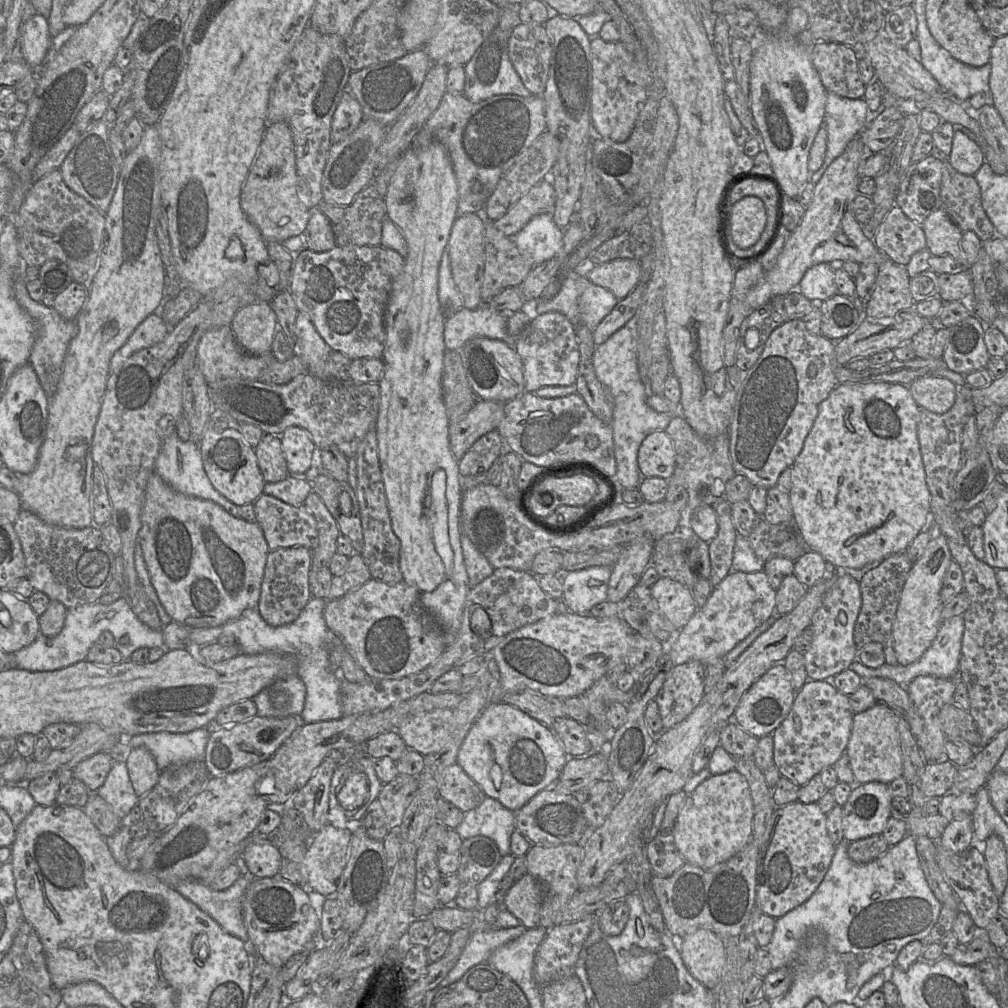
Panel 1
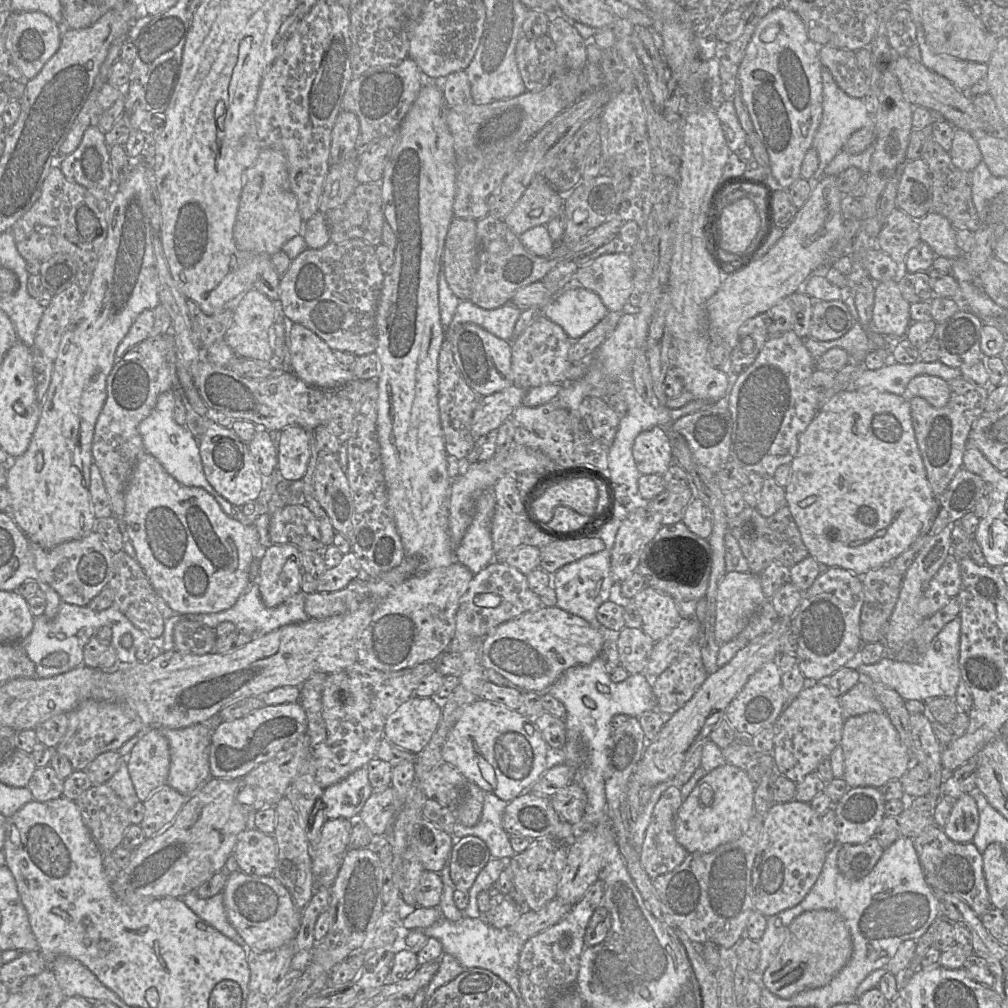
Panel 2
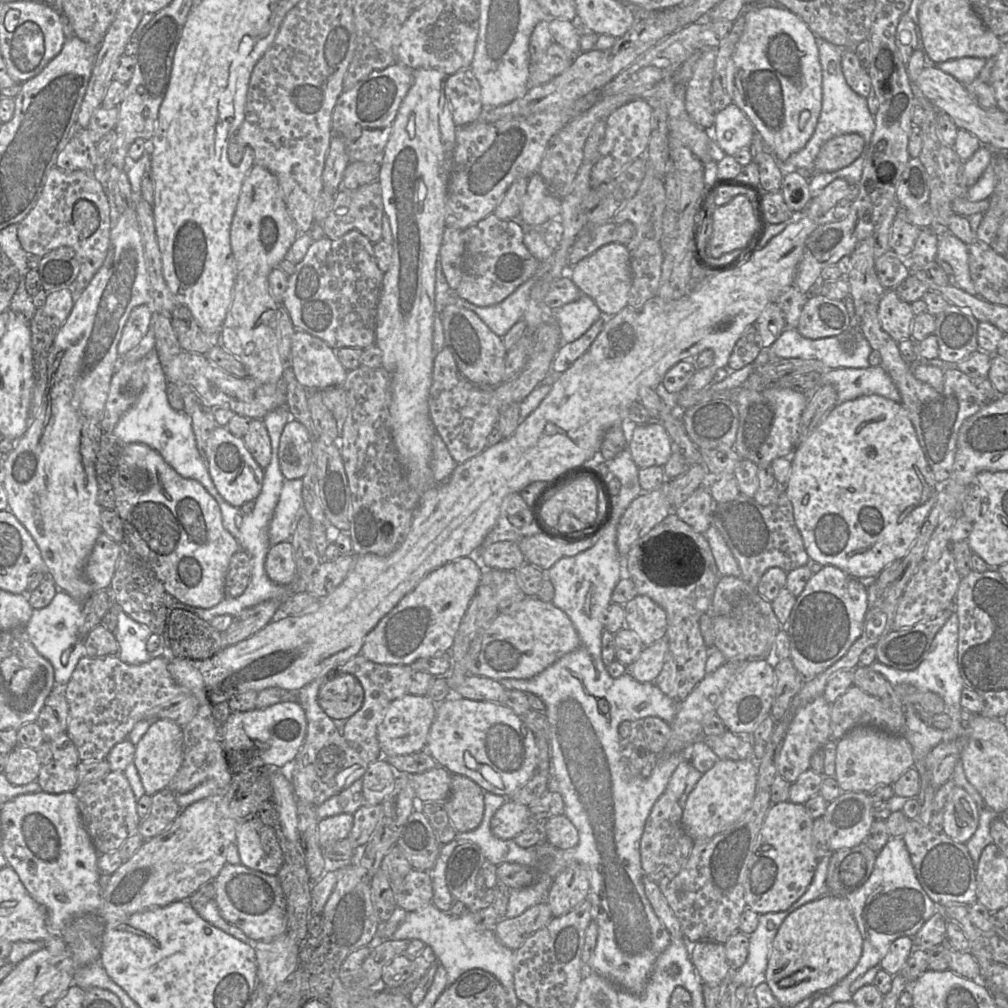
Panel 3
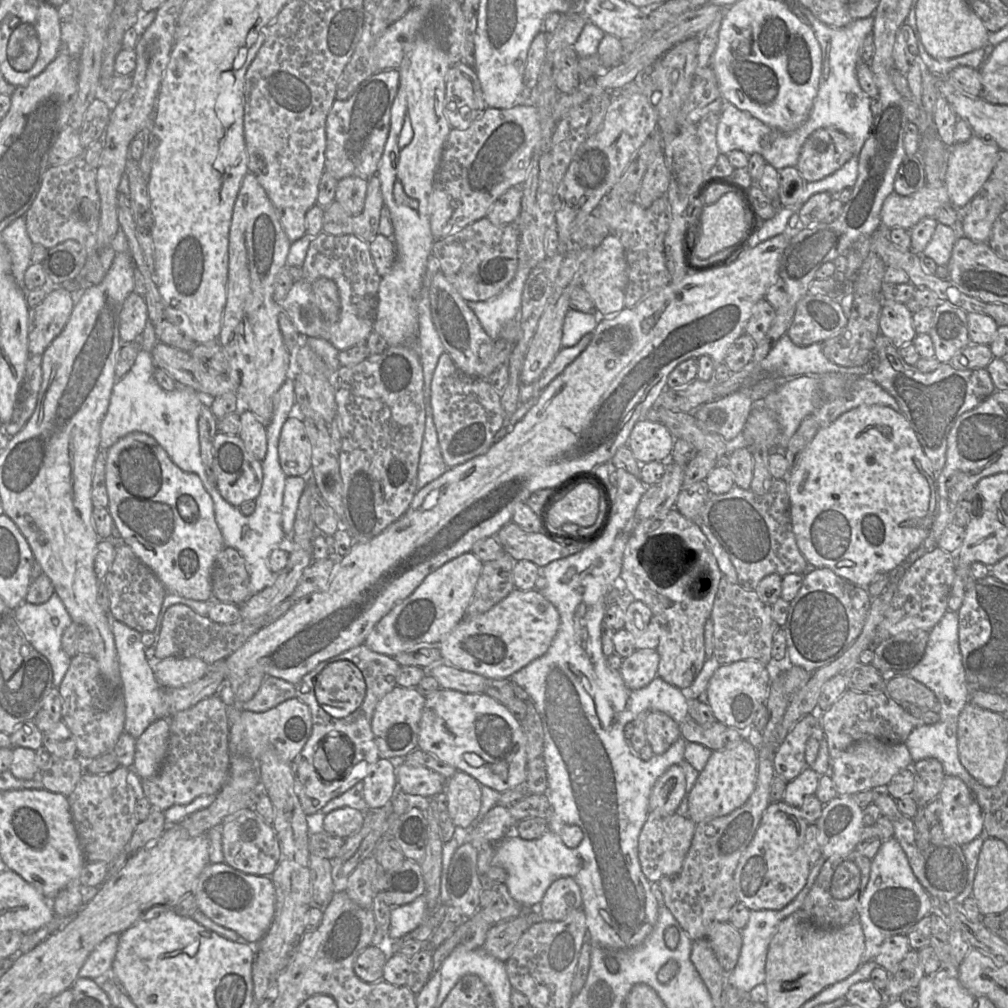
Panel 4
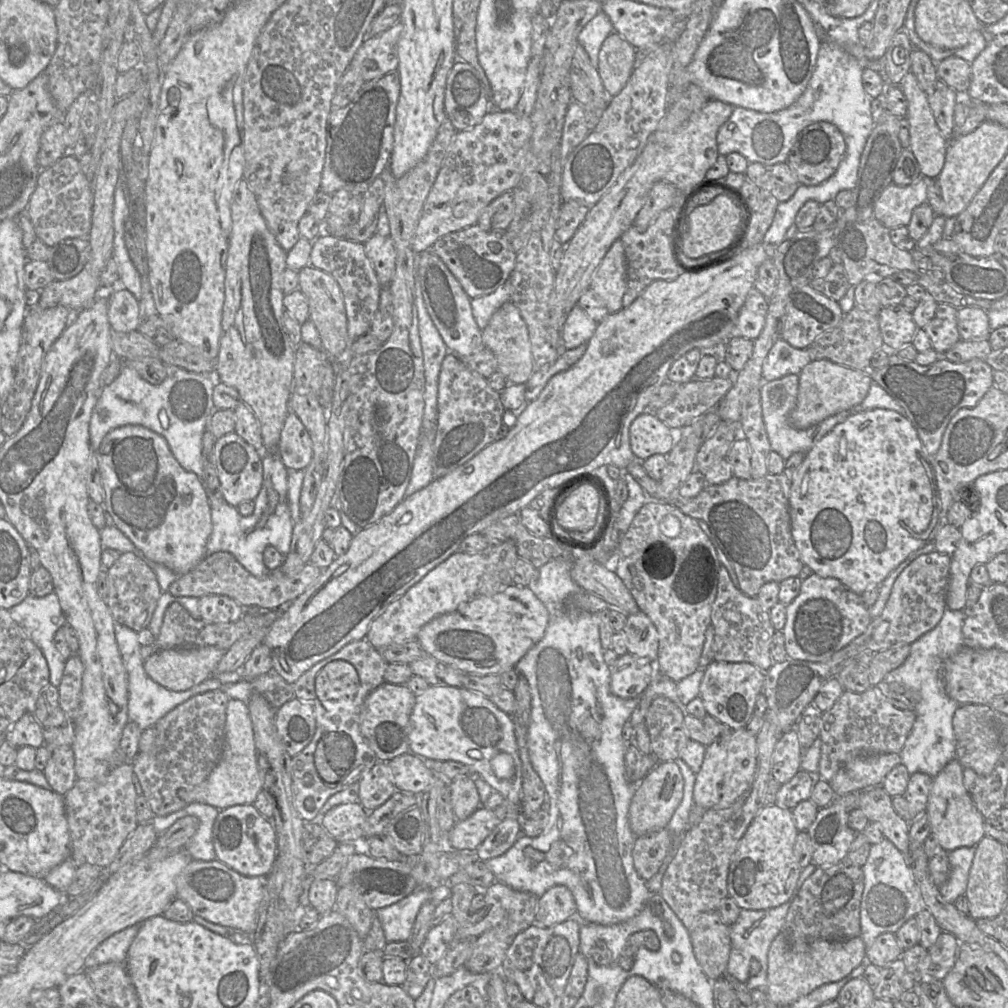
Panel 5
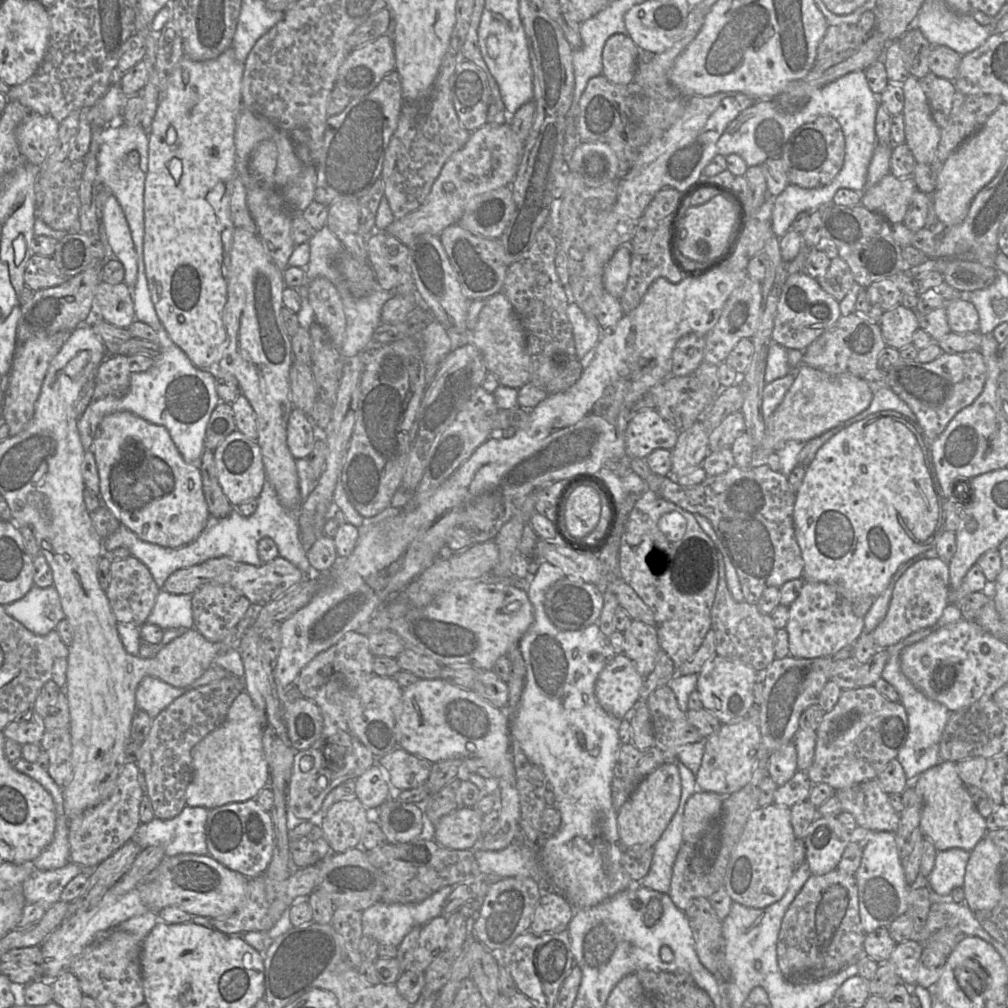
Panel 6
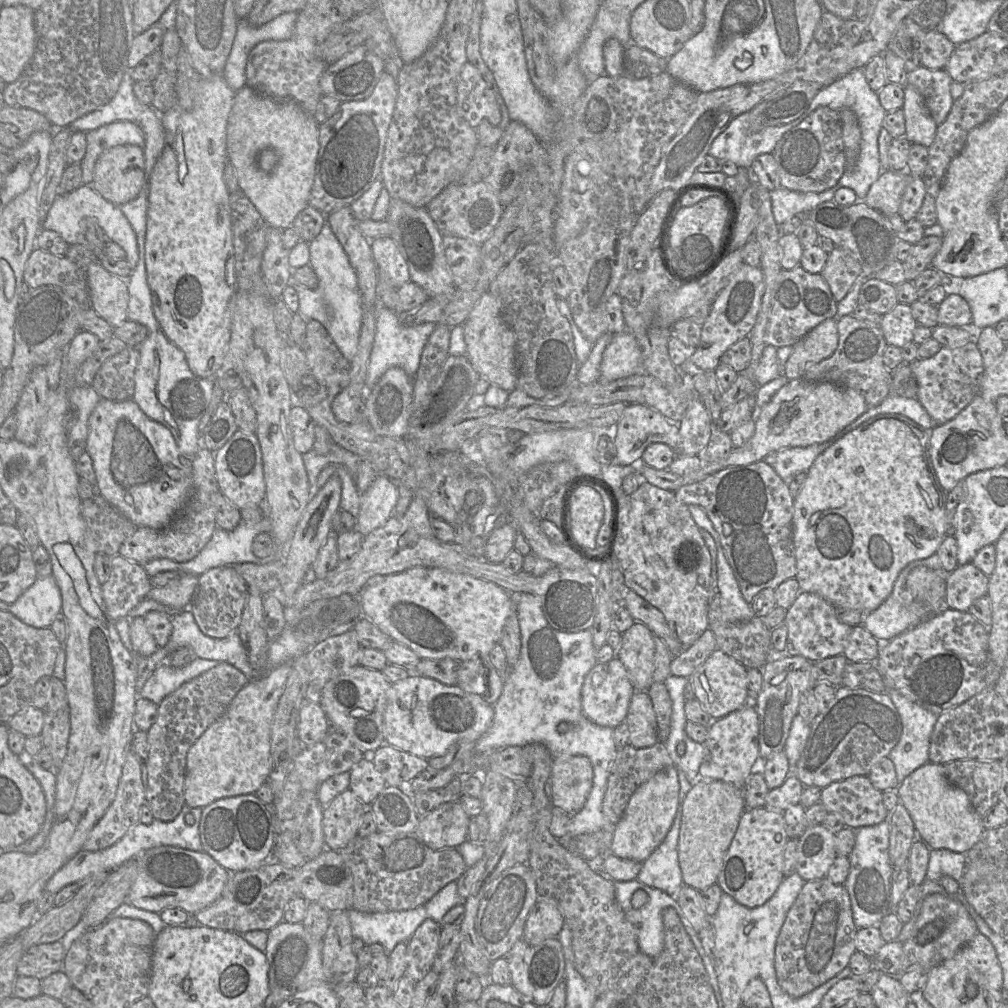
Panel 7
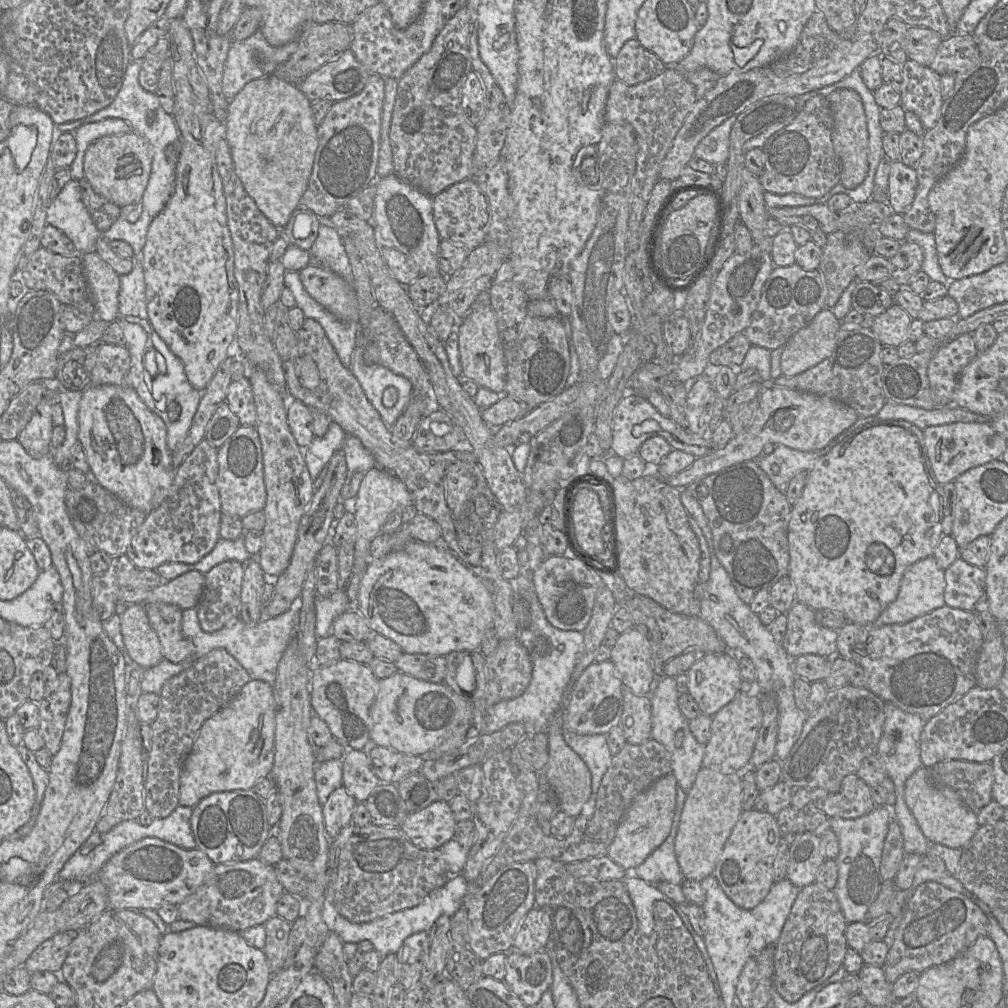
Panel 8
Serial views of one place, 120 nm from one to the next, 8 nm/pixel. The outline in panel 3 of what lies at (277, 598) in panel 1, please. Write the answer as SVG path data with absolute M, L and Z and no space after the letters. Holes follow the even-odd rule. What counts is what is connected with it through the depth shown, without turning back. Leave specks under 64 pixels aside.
M290 540L271 545L265 569L269 578L279 585L292 586L297 579L297 567Z

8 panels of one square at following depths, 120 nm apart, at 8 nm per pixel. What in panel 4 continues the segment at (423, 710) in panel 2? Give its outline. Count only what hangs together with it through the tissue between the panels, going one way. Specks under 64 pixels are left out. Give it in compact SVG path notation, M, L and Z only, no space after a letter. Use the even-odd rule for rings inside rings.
M398 685L379 701L372 717L371 729L380 758L400 761L410 752L418 749L418 732L424 704L425 697L416 688Z

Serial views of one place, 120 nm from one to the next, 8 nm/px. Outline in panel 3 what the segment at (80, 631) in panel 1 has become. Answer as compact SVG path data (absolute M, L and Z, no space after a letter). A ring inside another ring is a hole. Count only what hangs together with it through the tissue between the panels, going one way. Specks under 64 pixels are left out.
M58 590L49 605L33 609L31 618L24 627L37 652L51 663L56 687L67 685L78 661L85 656L84 640L78 639L78 619L82 617L82 612L80 603ZM112 603L111 612L115 613L117 624L112 632L118 644L118 658L126 664L140 665L149 661L145 643L151 635L149 628L129 618ZM66 649L71 649L71 653L67 663L62 664L61 655Z

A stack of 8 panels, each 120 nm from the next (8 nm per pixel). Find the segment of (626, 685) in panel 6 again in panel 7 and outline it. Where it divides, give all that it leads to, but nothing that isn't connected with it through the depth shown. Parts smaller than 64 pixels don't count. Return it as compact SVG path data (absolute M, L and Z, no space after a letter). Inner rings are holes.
M615 656L607 663L596 663L586 675L581 688L582 711L593 723L615 728L625 722L634 692L623 663Z

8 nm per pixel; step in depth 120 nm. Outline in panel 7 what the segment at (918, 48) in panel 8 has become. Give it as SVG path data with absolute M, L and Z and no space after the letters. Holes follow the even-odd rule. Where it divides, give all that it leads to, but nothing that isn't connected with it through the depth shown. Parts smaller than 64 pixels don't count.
M925 30L920 41L920 64L930 70L945 68L955 49L948 38L937 30Z

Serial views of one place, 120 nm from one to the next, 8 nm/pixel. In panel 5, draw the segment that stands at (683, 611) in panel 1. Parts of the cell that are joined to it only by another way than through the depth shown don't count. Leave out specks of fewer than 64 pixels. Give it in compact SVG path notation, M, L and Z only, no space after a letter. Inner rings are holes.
M638 611L627 616L623 628L629 654L640 658L640 662L655 663L658 655L658 632L650 618Z

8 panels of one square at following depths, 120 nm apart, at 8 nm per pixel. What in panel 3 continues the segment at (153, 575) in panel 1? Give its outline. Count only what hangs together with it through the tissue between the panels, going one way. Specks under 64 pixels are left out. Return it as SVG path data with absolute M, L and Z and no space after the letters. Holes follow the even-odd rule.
M143 443L125 444L111 474L115 511L124 531L124 540L162 583L165 592L177 601L195 607L211 608L225 597L224 580L232 555L240 549L224 528L217 501L198 481L181 477L161 455Z

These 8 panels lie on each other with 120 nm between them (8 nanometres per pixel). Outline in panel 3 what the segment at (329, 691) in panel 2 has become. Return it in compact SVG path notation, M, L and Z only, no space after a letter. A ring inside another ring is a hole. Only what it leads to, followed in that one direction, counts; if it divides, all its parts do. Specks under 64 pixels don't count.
M358 654L298 690L297 700L307 717L307 733L303 745L289 769L299 801L307 802L318 808L326 800L362 778L369 765L383 755L377 736L378 727L384 720L390 704L409 693L413 673L411 665L378 664L362 654ZM338 673L354 675L364 689L364 701L361 708L349 718L333 719L318 703L320 687ZM329 745L336 745L343 751L343 763L322 763L320 752Z

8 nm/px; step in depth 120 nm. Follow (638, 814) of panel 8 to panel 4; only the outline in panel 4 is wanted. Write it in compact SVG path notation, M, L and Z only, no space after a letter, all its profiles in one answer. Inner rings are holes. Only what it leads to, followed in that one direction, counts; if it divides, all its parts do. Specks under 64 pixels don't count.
M680 765L669 767L656 781L649 797L649 810L661 815L675 813L686 790L685 773Z

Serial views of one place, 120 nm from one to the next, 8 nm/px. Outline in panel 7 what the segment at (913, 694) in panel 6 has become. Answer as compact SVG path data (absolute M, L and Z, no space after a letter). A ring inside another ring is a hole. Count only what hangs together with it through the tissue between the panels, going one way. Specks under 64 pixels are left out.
M887 689L886 692L897 708L903 725L899 742L888 755L901 783L929 762L930 737L939 714L922 708L895 689Z

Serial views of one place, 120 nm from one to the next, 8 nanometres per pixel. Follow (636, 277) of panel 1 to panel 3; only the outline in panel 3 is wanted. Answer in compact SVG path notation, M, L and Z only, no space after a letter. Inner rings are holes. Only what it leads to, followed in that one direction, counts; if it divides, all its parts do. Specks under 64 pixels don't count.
M608 243L568 268L568 275L580 292L591 297L602 316L611 317L627 306L631 288L629 253L624 244Z

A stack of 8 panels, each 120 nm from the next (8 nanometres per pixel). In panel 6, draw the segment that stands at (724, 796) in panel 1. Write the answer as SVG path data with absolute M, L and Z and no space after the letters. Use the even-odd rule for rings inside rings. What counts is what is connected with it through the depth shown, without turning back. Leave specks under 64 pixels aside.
M746 718L730 724L721 724L717 732L704 739L702 762L695 774L697 789L722 796L729 796L741 790L752 777L760 743L761 735L758 725Z

